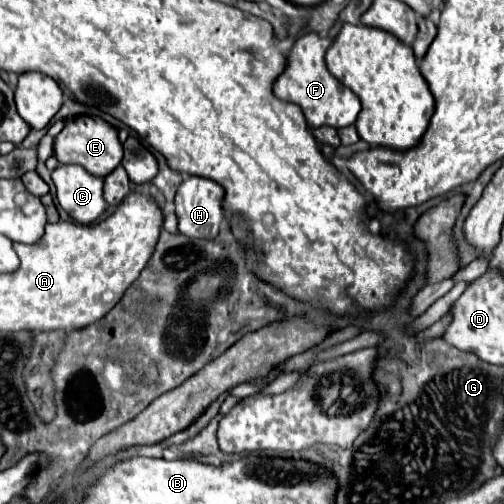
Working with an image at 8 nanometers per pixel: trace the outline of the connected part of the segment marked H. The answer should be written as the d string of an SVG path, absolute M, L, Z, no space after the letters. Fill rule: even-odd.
M186 176L176 192L178 230L188 238L214 240L224 220L224 188L210 178Z

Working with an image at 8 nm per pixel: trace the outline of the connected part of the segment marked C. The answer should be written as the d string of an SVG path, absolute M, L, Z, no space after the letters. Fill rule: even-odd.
M58 166L52 172L52 180L56 186L56 198L60 206L80 224L92 224L96 222L108 208L104 200L104 178L96 178L90 172L86 172L80 166Z

